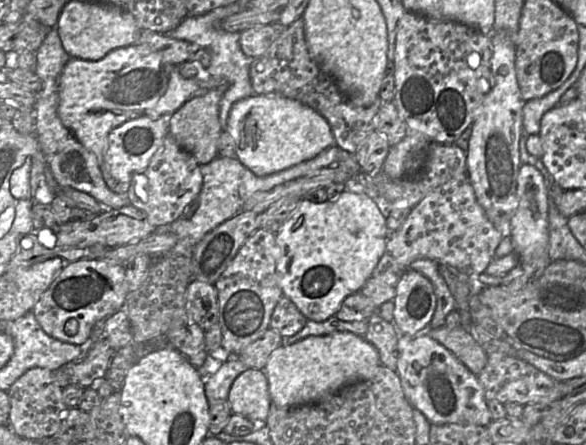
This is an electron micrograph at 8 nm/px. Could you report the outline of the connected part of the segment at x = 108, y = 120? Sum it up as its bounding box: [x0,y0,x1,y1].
[57,44,207,195]

